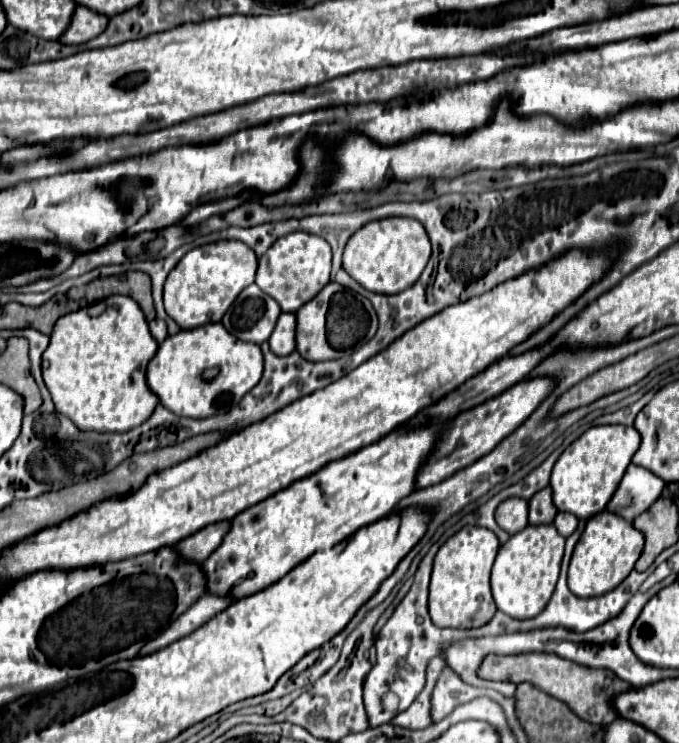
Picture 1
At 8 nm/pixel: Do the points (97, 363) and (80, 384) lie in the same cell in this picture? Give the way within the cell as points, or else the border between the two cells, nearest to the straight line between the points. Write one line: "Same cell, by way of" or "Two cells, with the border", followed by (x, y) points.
Same cell, by way of (81, 366)

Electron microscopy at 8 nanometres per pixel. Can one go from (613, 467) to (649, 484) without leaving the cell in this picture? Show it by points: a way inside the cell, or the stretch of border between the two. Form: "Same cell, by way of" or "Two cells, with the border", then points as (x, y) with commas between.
Two cells, with the border (606, 510), (627, 467), (632, 462)

